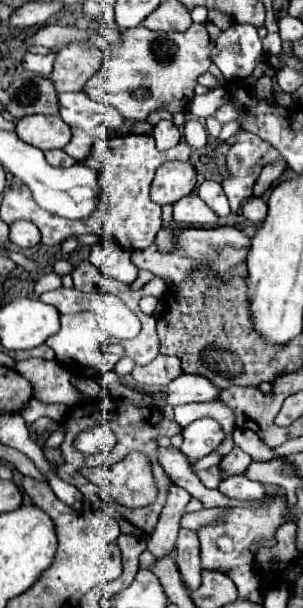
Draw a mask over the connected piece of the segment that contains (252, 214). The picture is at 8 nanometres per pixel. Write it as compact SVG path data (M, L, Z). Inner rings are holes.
M249 198L243 206L243 216L255 224L261 224L267 218L267 204L263 198Z

